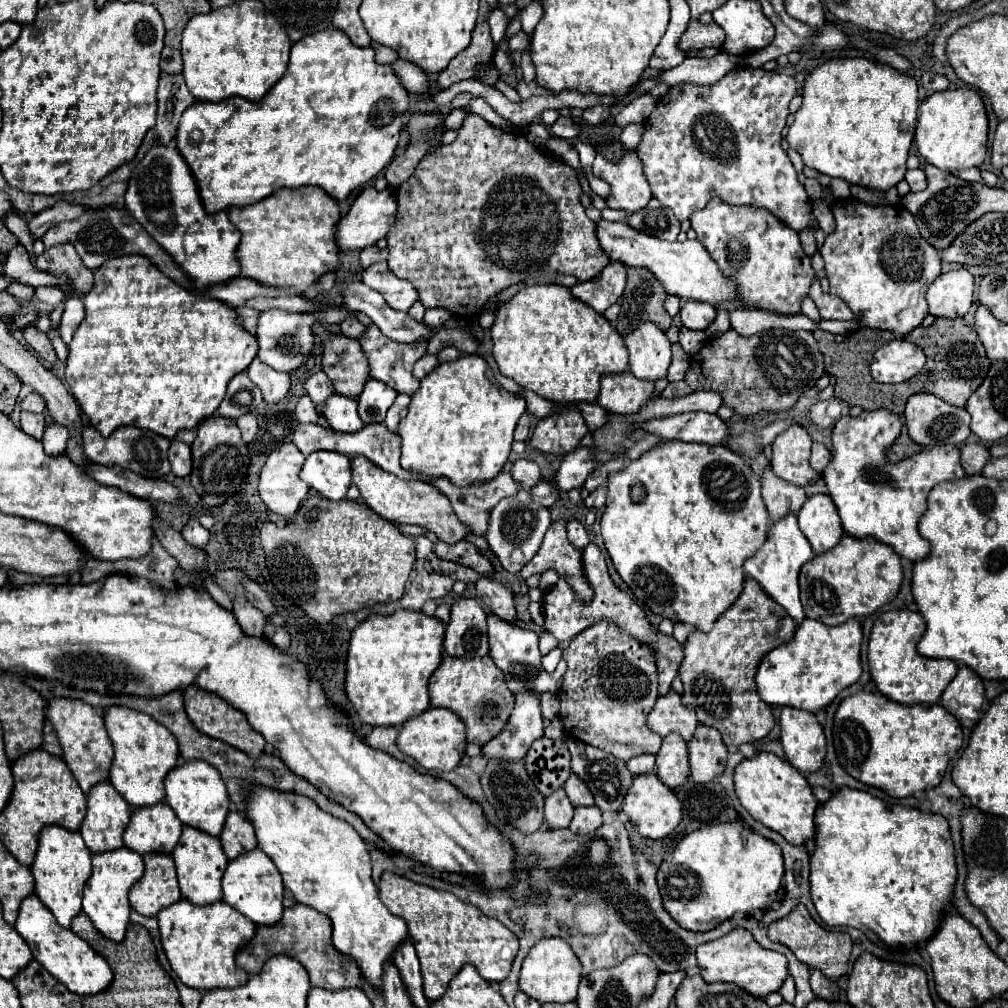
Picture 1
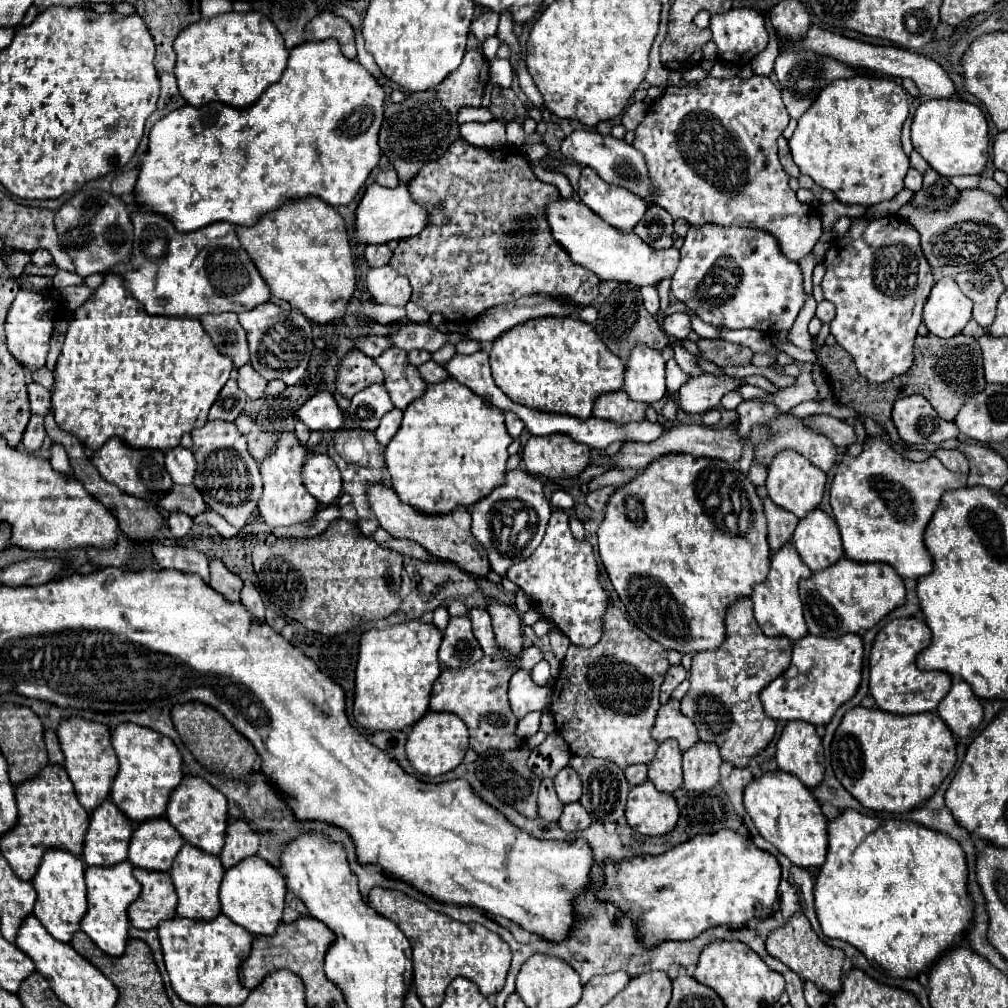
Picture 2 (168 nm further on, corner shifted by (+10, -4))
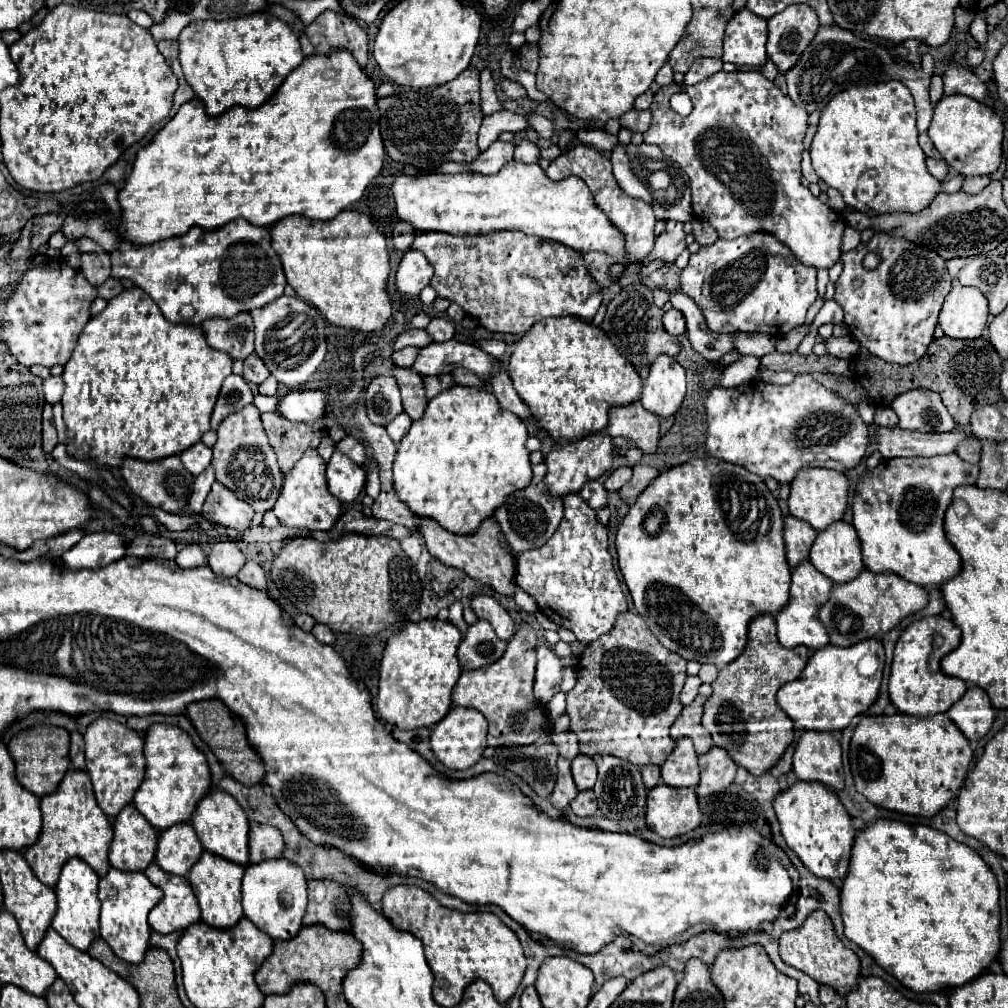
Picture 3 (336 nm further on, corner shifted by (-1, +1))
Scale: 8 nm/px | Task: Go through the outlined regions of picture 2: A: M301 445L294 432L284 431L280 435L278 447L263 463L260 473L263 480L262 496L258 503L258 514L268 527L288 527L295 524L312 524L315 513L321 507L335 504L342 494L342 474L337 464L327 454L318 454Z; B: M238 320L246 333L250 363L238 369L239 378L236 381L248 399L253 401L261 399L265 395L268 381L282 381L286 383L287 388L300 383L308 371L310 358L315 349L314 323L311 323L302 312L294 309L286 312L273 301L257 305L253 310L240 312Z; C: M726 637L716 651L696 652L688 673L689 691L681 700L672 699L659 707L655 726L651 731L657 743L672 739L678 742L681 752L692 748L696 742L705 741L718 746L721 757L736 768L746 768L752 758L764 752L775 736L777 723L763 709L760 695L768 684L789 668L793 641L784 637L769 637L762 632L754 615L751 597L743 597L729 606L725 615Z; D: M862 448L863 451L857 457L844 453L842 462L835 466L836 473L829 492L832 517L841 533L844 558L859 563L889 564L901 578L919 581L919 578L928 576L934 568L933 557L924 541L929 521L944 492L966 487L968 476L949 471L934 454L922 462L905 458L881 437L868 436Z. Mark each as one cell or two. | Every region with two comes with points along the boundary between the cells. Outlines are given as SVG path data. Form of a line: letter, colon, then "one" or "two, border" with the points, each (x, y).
A: two, border (309, 450), (304, 461), (301, 478), (304, 487), (321, 505)
B: two, border (250, 363), (249, 365), (252, 369), (267, 381)
C: two, border (680, 700), (680, 709), (694, 724), (700, 740)
D: one

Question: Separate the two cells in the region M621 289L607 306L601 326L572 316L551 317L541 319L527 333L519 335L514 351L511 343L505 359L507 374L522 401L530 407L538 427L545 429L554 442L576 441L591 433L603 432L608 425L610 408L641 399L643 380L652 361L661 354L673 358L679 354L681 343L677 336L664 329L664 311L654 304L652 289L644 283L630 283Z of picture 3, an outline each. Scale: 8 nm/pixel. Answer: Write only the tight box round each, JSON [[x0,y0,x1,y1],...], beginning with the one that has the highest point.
[[601,283,681,380],[505,316,643,442]]

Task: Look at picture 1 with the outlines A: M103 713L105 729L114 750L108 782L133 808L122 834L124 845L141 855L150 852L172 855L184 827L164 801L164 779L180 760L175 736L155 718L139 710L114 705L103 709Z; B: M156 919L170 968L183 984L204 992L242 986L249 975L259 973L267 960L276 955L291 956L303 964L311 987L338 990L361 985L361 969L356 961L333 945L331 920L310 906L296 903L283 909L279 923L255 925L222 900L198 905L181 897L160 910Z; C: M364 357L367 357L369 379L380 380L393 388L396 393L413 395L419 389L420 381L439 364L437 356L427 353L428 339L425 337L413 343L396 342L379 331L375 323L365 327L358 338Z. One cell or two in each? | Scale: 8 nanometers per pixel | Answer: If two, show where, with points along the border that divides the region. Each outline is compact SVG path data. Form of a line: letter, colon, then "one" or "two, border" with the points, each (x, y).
A: two, border (163, 801), (160, 800), (156, 803), (143, 804), (133, 808)
B: two, border (256, 925), (250, 939), (243, 943), (234, 955), (235, 962), (248, 975)
C: two, border (426, 353), (411, 366), (411, 373), (419, 381)

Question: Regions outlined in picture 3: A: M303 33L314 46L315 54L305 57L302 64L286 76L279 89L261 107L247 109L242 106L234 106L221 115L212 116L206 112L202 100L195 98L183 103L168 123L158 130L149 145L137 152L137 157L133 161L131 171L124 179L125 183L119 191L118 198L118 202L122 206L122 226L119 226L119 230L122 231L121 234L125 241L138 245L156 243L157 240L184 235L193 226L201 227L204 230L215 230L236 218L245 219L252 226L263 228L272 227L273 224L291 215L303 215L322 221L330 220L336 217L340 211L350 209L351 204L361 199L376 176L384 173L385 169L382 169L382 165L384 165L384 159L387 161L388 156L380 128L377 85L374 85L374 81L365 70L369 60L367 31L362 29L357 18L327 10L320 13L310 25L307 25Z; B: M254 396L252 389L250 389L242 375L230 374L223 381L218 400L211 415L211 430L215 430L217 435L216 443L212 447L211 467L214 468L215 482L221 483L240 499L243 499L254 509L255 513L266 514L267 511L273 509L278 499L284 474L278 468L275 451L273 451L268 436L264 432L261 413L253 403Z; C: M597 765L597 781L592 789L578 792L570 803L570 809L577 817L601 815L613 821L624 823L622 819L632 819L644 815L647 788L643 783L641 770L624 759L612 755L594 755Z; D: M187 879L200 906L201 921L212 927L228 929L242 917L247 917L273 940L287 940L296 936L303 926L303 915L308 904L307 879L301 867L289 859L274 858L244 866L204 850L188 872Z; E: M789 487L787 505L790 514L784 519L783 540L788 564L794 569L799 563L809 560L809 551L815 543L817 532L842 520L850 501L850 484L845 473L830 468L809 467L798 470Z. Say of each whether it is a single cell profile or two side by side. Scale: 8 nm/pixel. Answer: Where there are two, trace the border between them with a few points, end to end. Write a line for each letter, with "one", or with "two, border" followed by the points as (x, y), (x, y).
A: two, border (315, 54), (327, 53), (333, 47), (340, 47), (346, 49), (364, 68)
B: two, border (252, 403), (246, 404), (240, 410), (228, 414), (215, 429)
C: two, border (591, 789), (595, 795), (598, 814)
D: two, border (245, 866), (240, 881), (240, 902), (243, 916)
E: two, border (790, 514), (806, 521), (817, 531)

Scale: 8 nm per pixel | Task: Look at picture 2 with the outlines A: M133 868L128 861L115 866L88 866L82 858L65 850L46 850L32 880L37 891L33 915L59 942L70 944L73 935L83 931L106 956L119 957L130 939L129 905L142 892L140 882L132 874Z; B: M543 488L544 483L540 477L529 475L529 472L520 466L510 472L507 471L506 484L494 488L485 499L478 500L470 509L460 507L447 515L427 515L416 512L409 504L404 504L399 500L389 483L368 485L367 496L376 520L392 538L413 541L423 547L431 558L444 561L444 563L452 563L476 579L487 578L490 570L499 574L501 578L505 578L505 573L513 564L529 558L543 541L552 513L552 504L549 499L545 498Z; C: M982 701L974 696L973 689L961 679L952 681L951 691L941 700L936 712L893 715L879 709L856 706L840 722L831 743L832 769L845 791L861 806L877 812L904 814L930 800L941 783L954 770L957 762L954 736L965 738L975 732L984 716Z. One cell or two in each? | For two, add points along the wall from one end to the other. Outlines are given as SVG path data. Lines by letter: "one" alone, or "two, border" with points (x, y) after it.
A: two, border (86, 865), (84, 867), (83, 879), (87, 908), (85, 914), (80, 919), (80, 930)
B: two, border (470, 509), (470, 531), (486, 552), (491, 569)
C: two, border (935, 713), (944, 724), (954, 735)

